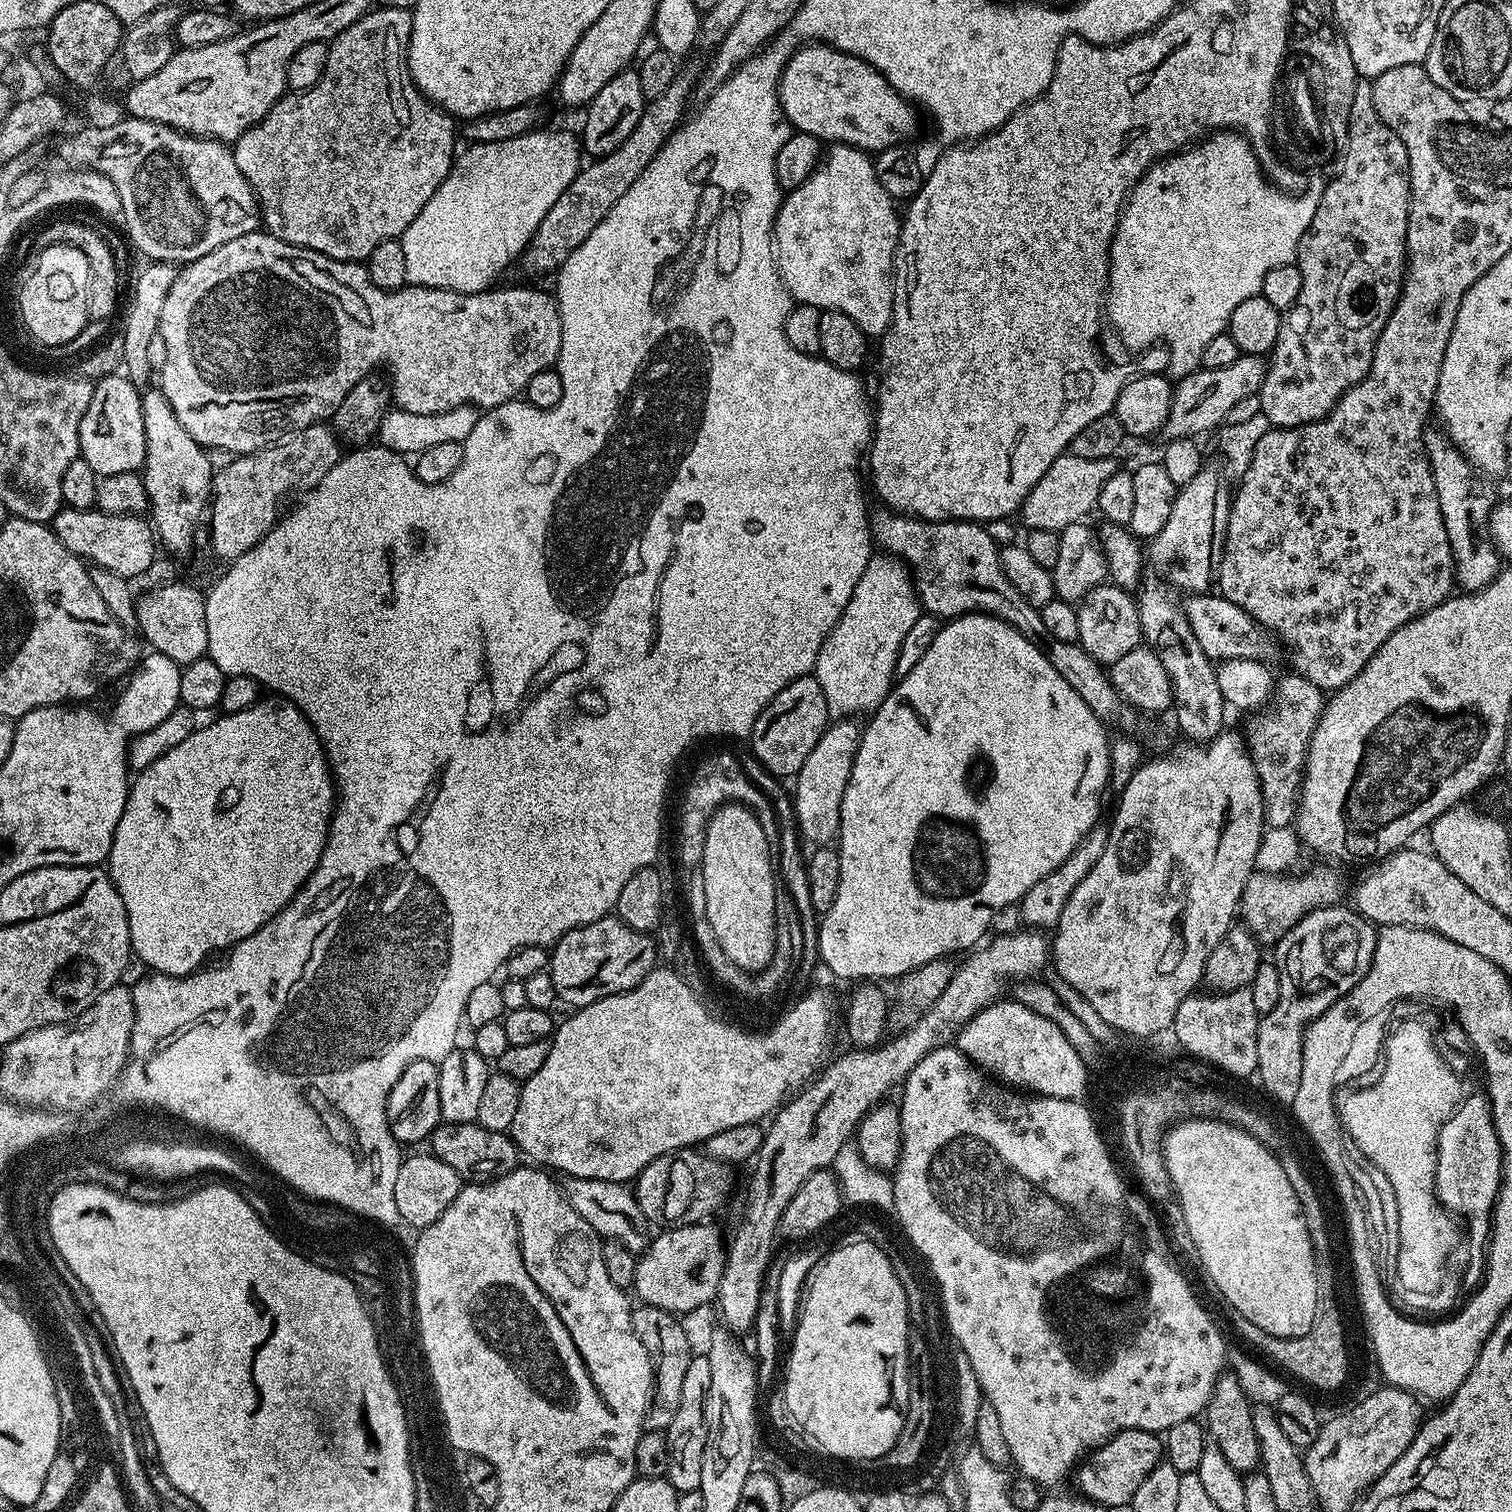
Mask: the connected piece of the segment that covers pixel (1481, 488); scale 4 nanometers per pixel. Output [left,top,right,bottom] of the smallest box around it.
[1424,427,1502,592]

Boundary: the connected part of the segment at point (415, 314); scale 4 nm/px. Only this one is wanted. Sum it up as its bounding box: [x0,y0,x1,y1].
[158,230,562,454]

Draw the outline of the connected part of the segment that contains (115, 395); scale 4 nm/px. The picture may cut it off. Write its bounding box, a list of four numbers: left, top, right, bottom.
[80,374,146,477]

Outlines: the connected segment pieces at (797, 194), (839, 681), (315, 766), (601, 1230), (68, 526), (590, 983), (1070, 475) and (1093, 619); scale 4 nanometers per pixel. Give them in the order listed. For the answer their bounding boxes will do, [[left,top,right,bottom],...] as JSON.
[[774,143,902,338],[814,554,921,718],[106,698,338,976],[562,1176,650,1254],[50,506,158,578],[550,914,657,1009],[1018,454,1118,532],[1076,582,1142,666]]

